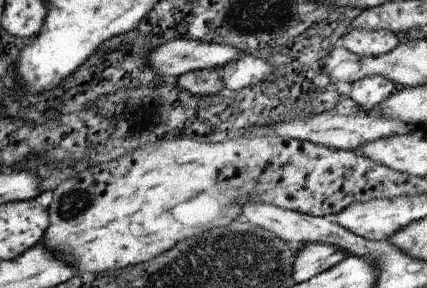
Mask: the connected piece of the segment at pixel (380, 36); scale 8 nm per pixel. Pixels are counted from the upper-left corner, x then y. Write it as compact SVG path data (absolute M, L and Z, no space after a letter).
M350 30L344 32L344 36L338 40L338 46L354 52L356 56L366 58L378 58L382 54L388 54L398 44L394 32L388 30Z

